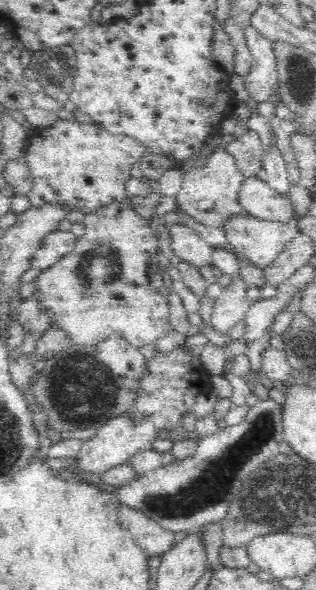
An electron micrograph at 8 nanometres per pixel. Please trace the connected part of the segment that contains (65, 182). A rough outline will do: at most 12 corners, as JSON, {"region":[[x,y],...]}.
{"region":[[96,122],[29,138],[32,207],[96,212],[147,153]]}

